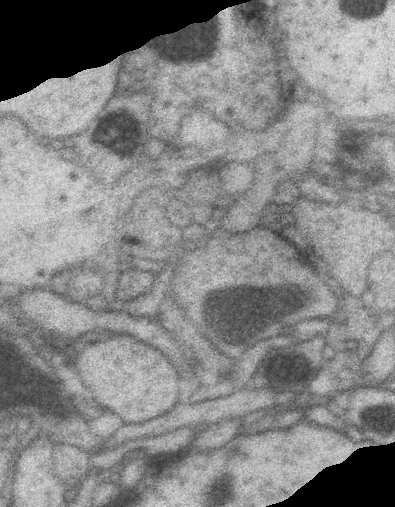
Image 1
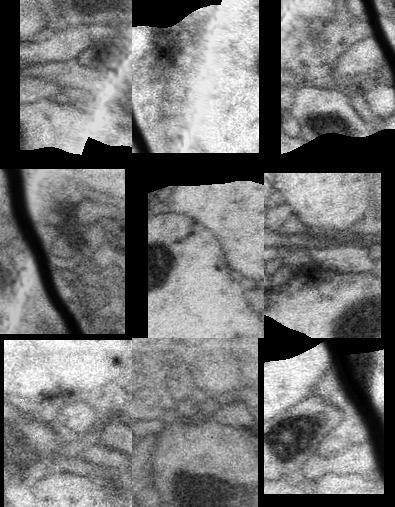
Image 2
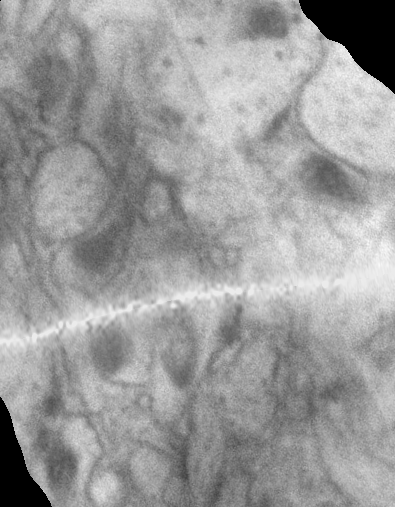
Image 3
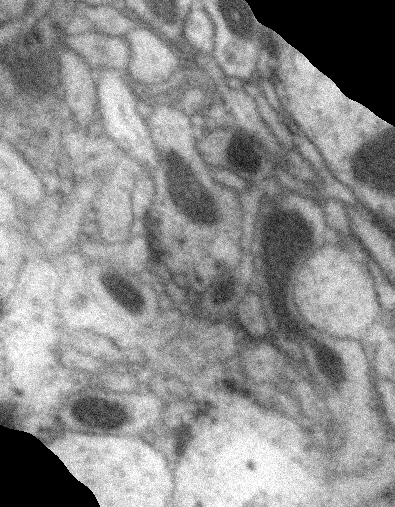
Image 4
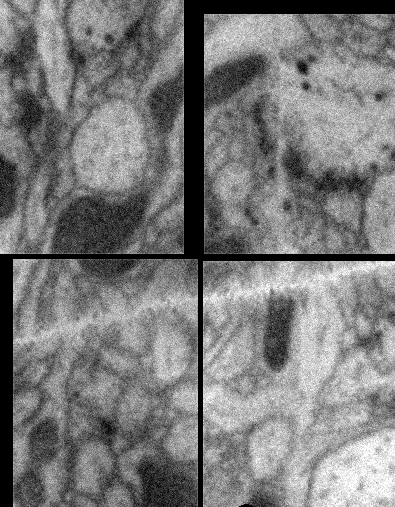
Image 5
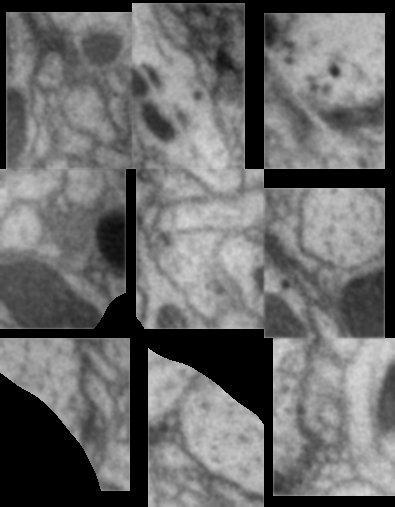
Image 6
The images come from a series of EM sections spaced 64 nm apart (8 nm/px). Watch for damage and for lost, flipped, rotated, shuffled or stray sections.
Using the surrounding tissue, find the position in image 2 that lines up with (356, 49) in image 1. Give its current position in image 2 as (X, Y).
(247, 117)

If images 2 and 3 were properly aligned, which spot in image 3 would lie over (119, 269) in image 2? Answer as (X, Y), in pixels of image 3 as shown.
(296, 461)

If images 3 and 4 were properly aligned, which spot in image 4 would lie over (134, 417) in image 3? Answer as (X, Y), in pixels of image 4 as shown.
(200, 102)

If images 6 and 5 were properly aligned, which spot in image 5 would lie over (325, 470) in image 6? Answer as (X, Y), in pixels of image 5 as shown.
(121, 81)

